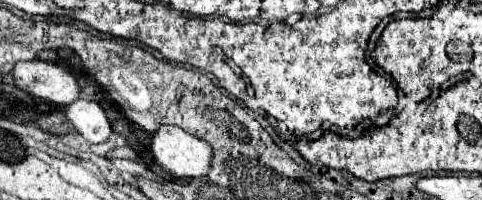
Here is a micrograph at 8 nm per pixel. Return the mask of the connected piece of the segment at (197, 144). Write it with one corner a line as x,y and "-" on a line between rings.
160,126
152,136
152,154
176,178
202,178
212,168
212,146
178,126

